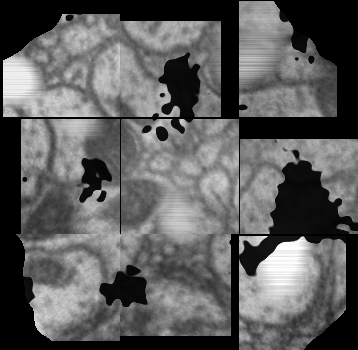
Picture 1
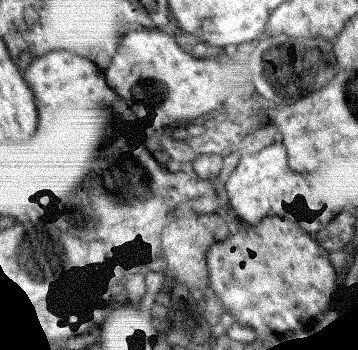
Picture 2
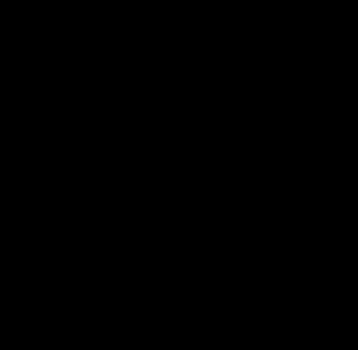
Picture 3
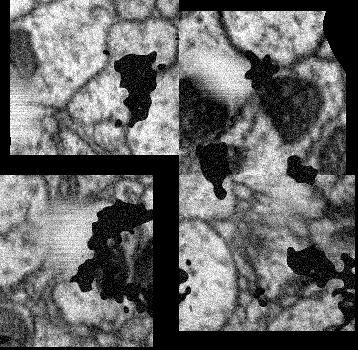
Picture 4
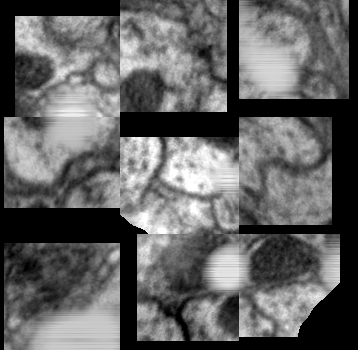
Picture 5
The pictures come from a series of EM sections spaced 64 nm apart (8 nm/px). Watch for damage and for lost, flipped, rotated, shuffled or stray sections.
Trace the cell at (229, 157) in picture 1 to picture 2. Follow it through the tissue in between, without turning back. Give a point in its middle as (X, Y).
(268, 134)

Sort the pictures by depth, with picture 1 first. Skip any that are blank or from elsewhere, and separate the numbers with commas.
1, 4, 5, 2

